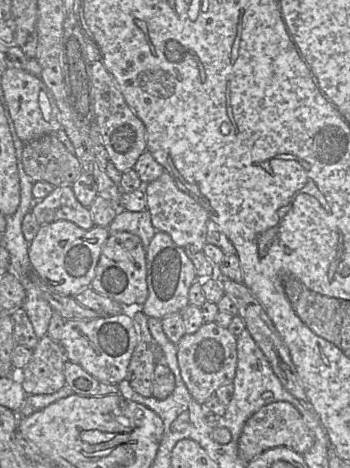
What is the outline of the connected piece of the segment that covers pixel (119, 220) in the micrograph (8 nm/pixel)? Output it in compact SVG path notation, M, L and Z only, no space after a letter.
M120 210L109 224L108 230L111 234L126 231L138 236L145 249L157 232L147 210L139 212Z

